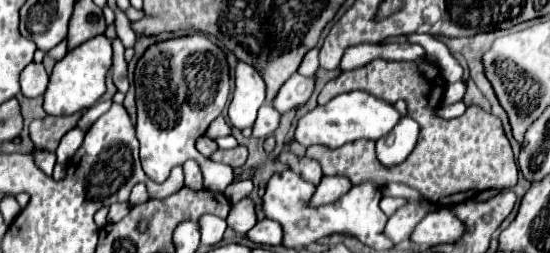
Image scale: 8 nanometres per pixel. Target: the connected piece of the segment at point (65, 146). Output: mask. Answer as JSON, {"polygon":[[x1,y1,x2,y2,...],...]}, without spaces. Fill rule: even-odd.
{"polygon":[[73,127,71,131,67,131,67,133,63,135,63,139,61,139,57,151,55,151,57,163,61,163,61,165,67,163,67,159,73,157,73,153,77,151,77,145,81,145,83,137,85,137,85,131,81,131,79,127]]}

